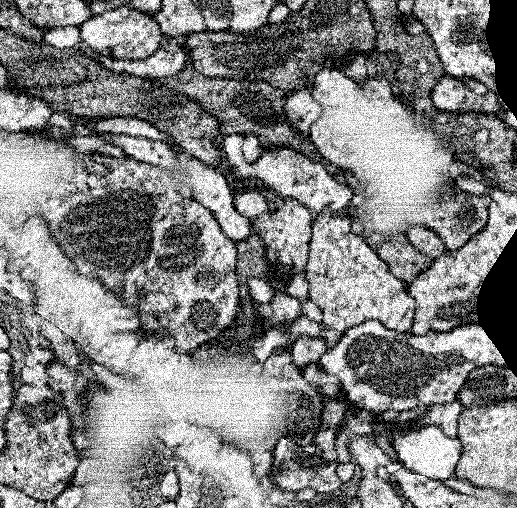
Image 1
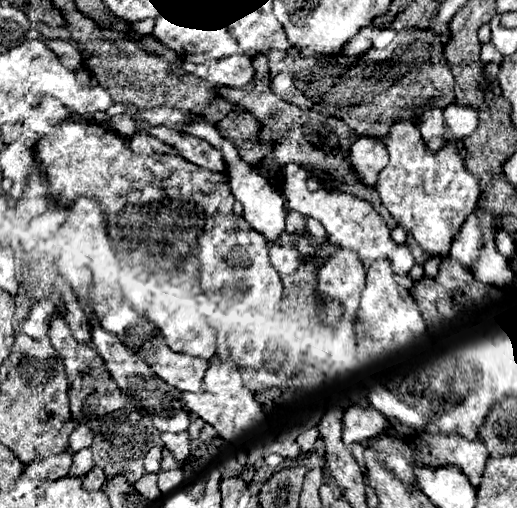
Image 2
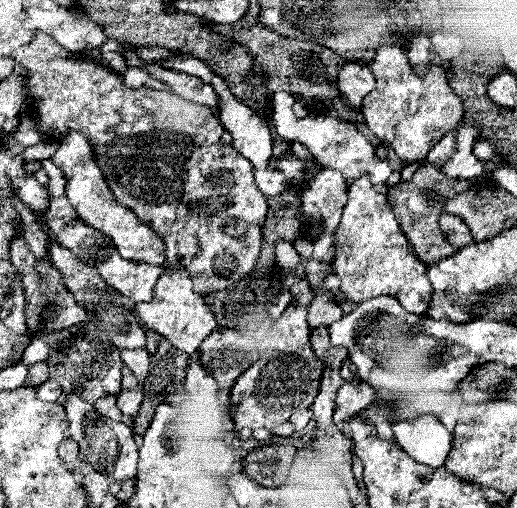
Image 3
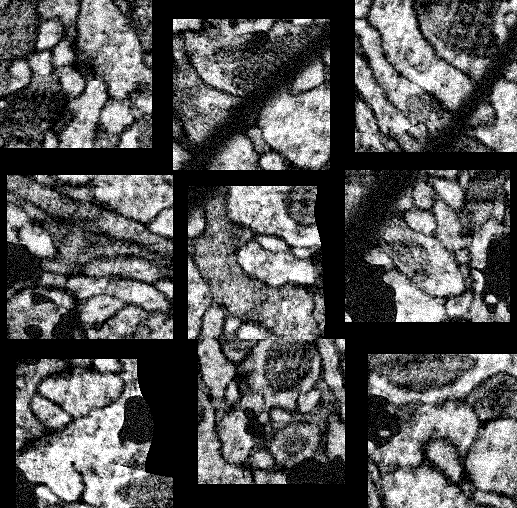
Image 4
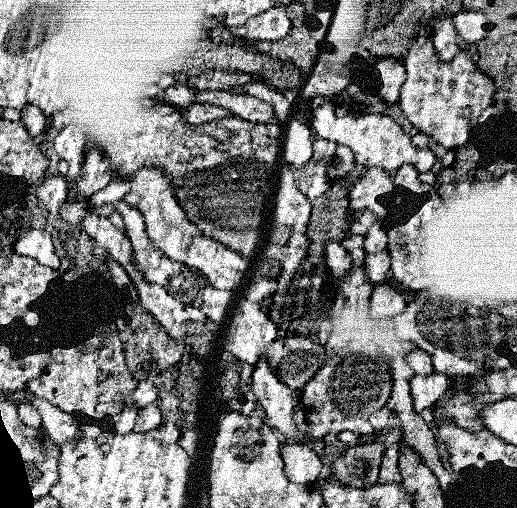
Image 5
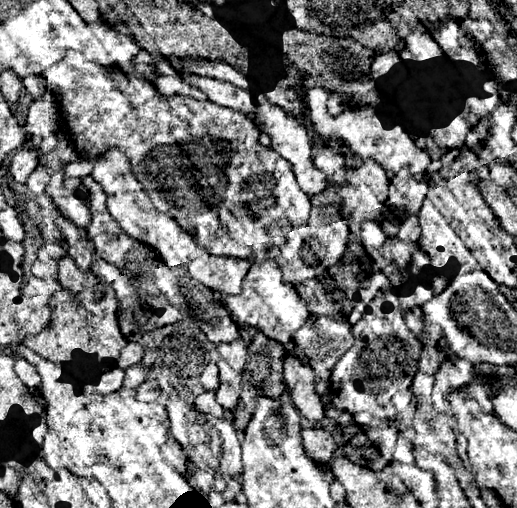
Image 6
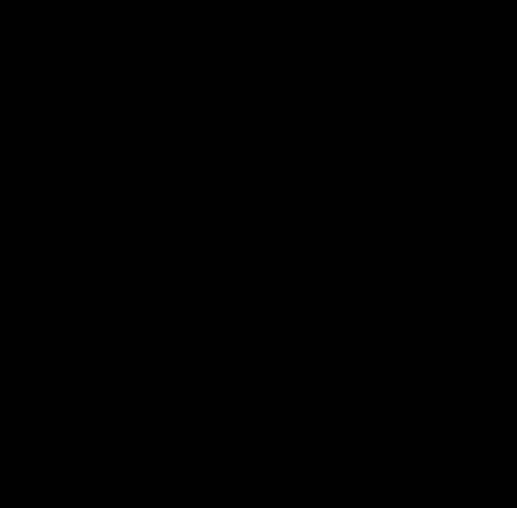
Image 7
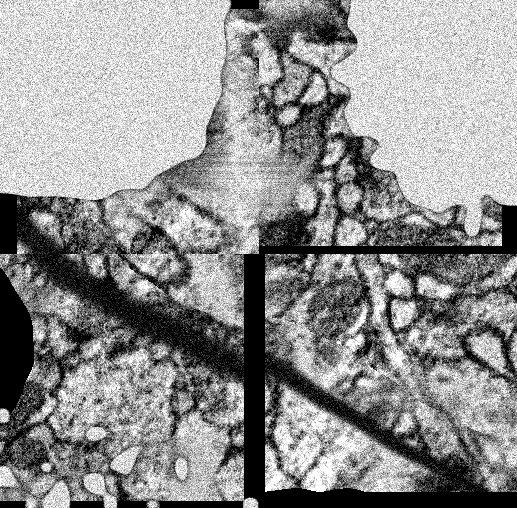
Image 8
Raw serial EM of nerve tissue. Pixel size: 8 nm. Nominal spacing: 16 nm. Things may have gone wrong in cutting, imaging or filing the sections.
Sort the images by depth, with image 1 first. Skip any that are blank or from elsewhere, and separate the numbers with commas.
1, 6, 3, 2, 5, 8, 4

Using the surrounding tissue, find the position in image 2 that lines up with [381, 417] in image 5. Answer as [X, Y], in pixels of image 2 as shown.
[307, 439]

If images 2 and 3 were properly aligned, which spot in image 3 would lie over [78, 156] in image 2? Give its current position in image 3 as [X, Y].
[69, 92]

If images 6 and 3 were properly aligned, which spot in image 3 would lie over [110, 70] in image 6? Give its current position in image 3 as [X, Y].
[79, 57]

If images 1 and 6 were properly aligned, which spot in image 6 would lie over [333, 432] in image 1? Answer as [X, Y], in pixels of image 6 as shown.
[432, 379]

